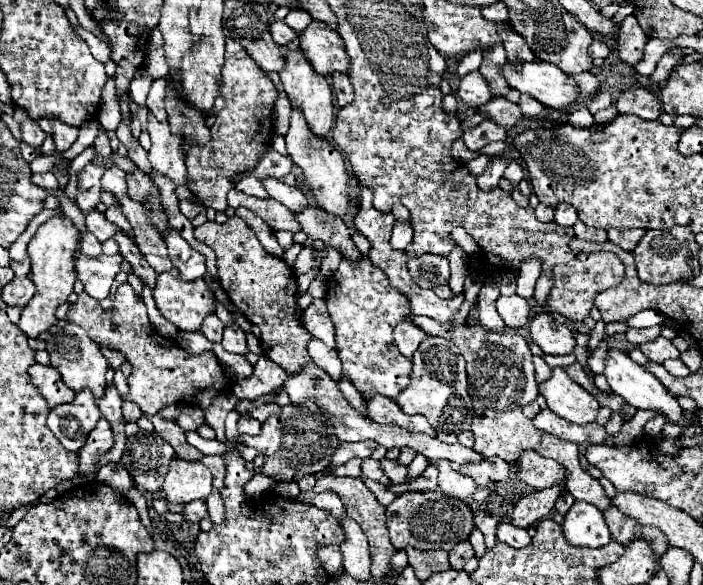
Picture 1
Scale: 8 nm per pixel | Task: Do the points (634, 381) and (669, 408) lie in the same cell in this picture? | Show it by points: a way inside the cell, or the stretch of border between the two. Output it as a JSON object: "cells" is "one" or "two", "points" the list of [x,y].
{"cells":"one","points":[[651,396]]}

